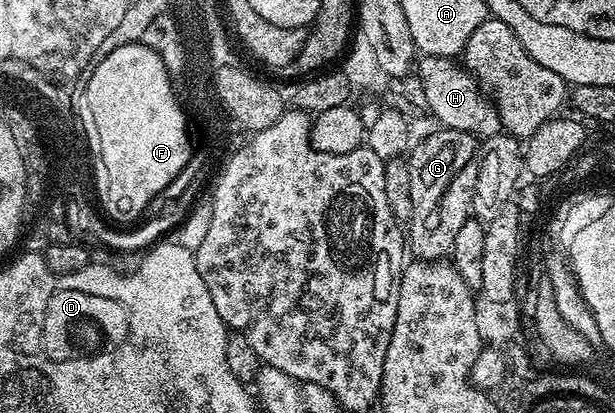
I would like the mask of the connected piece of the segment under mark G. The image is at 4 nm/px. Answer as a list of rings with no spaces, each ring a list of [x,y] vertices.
[[[436,127],[420,142],[411,146],[407,154],[410,169],[410,217],[406,222],[406,249],[418,261],[443,261],[454,247],[454,239],[462,223],[470,219],[472,200],[474,199],[474,183],[478,183],[478,138],[473,133],[463,133],[443,127]]]

